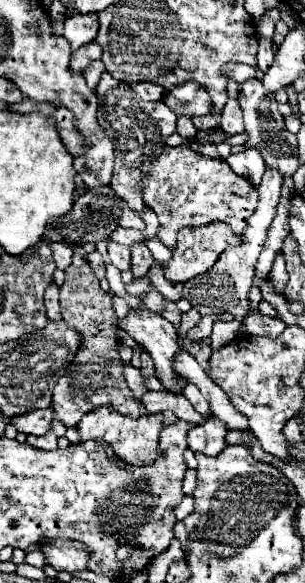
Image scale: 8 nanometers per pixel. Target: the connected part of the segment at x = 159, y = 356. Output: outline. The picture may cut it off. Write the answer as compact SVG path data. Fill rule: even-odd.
M141 306L141 312L139 312L139 314L137 314L135 310L131 310L127 322L123 322L123 324L119 324L119 326L121 326L131 338L135 338L135 342L139 342L143 348L147 348L147 350L151 352L153 362L155 362L155 376L157 376L159 382L165 386L165 390L171 392L171 394L183 394L183 390L185 390L185 386L187 386L187 380L185 380L181 374L177 374L177 370L173 368L175 356L177 356L179 350L181 350L179 342L177 342L177 332L175 332L173 324L171 324L169 320L161 318L159 314L149 312L145 306Z

